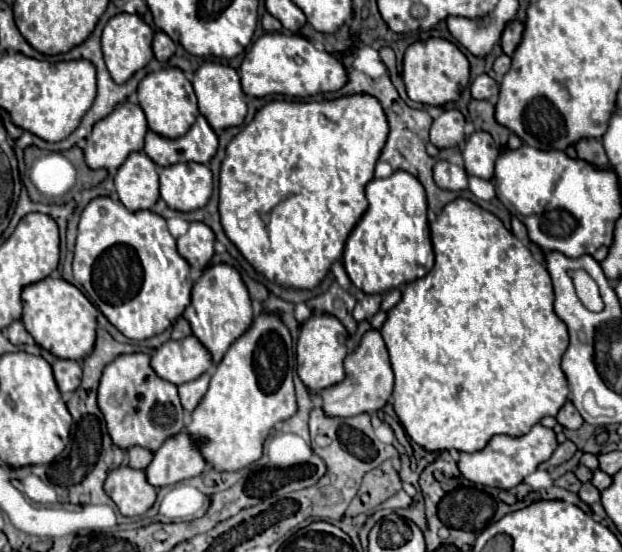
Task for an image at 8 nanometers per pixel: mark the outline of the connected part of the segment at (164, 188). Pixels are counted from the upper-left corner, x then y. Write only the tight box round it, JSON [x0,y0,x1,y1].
[158,162,212,212]

